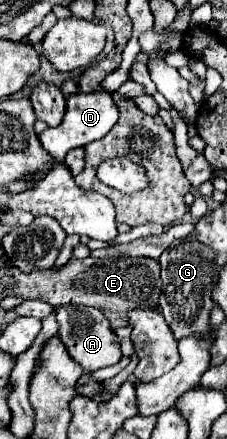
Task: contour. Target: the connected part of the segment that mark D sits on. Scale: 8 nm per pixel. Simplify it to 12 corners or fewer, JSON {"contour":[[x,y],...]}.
{"contour":[[109,92],[73,94],[57,128],[39,134],[61,164],[117,122]]}

